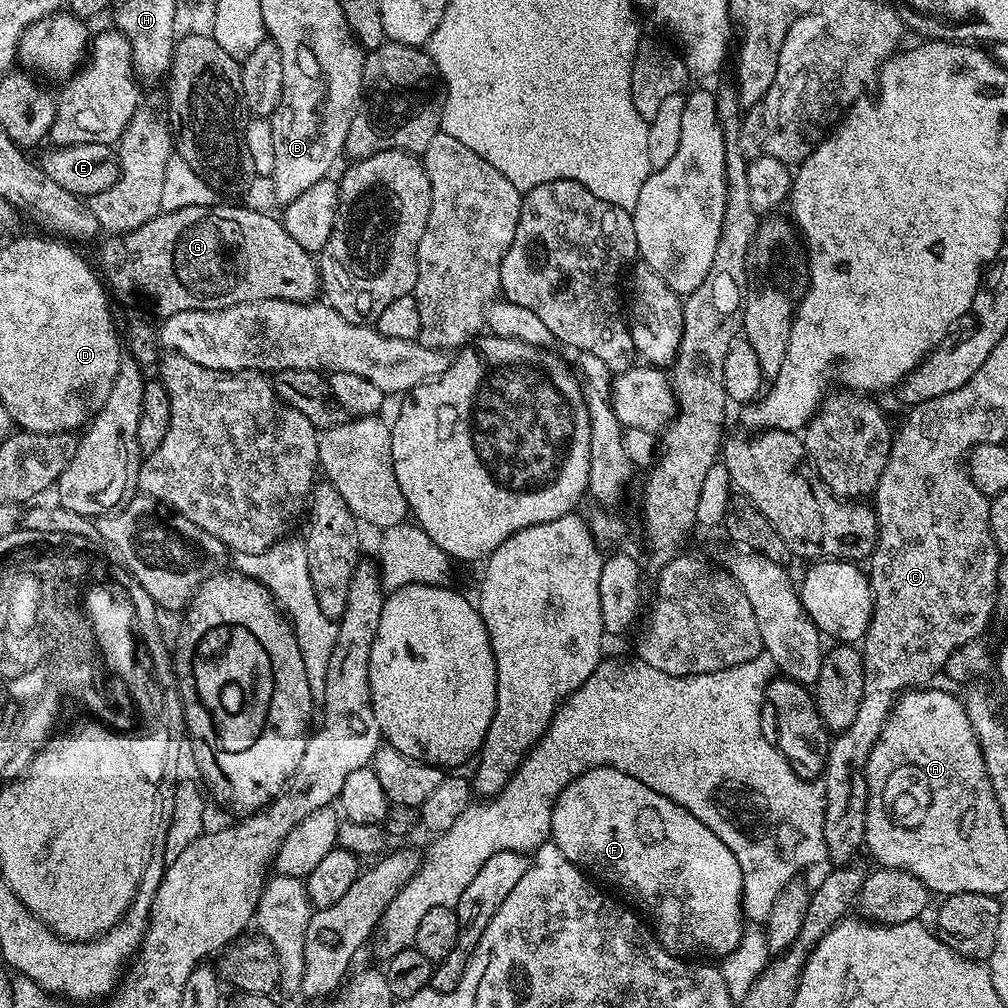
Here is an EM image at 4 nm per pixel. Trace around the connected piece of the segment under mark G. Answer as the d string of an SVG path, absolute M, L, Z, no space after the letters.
M218 202L161 212L146 222L146 226L138 226L123 234L112 234L116 236L110 237L100 248L99 268L111 295L124 300L137 288L161 308L161 313L170 316L182 310L222 310L259 300L293 300L299 304L315 301L322 285L313 253L302 250L302 246L286 234L283 223L277 217L275 220L252 208L235 208L232 205L235 203L224 203L228 204Z

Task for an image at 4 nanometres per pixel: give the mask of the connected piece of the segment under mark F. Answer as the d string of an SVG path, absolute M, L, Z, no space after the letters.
M605 766L603 768L592 768L576 777L576 779L571 780L566 786L566 790L562 790L562 794L556 799L556 805L552 808L552 834L550 840L551 843L558 846L558 850L562 850L562 854L566 854L566 858L570 858L570 862L576 865L577 868L587 870L597 881L605 880L606 883L613 884L621 892L619 895L637 913L647 917L656 933L656 939L660 941L660 946L665 948L667 952L672 952L681 958L716 958L712 956L723 958L730 955L734 950L734 946L738 946L746 923L742 866L738 866L738 858L734 858L734 854L730 854L730 846L726 846L726 842L722 842L722 838L718 838L718 834L714 834L714 830L710 830L702 822L698 822L698 818L694 818L694 814L690 814L670 798L666 798L662 794L650 790L650 786L638 782L638 778L634 778L617 768Z

